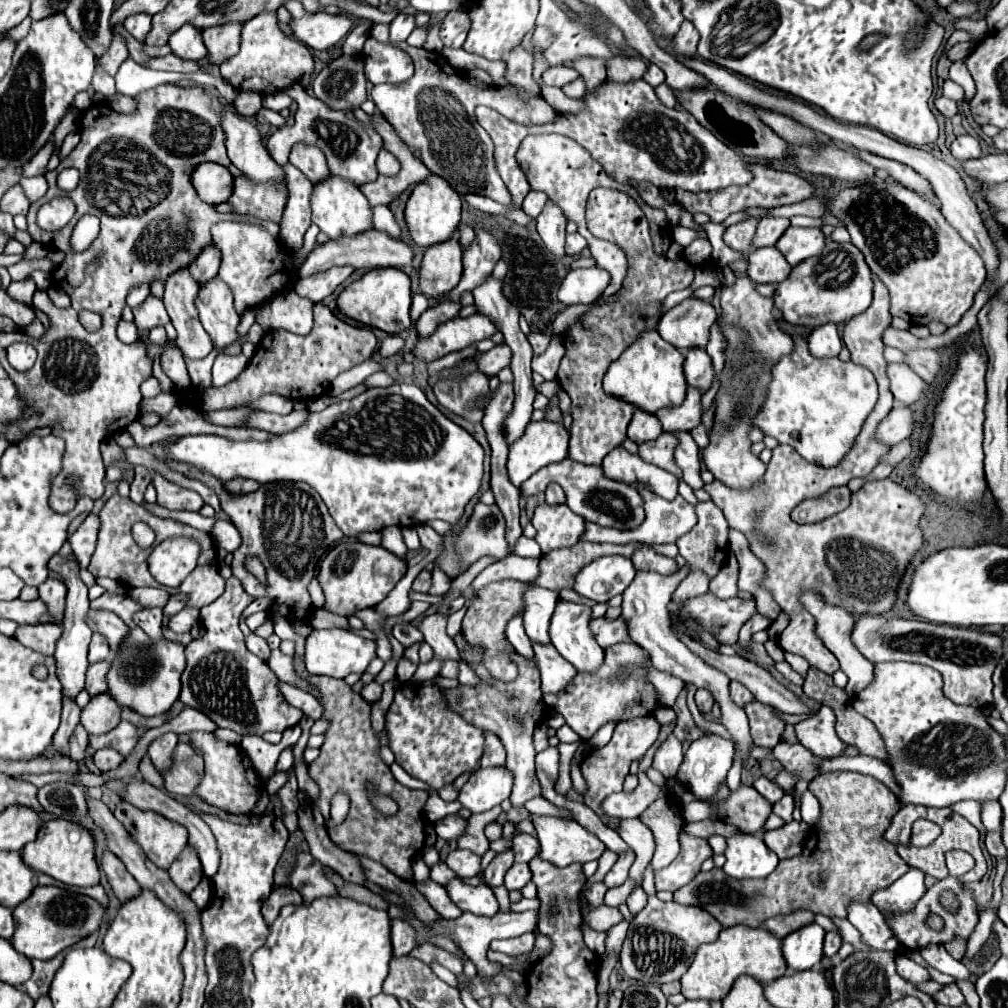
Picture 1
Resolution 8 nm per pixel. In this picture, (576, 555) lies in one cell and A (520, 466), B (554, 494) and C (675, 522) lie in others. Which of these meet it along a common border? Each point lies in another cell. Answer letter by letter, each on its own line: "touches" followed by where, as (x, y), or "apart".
A: apart
B: apart
C: touches (611, 542)

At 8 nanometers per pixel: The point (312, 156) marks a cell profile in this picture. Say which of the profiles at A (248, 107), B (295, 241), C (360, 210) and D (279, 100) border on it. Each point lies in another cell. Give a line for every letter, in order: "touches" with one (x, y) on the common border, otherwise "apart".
A: apart
B: touches (301, 171)
C: touches (321, 179)
D: apart

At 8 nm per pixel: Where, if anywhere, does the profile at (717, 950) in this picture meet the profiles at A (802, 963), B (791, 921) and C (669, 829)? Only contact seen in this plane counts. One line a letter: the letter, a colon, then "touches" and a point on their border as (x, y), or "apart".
A: touches (783, 957)
B: touches (771, 933)
C: apart

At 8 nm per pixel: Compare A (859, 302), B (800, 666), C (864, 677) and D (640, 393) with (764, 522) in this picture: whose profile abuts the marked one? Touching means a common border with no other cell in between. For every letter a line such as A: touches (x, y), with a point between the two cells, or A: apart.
A: touches (868, 306)
B: touches (798, 655)
C: touches (815, 620)
D: apart

